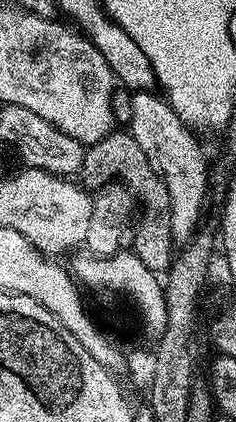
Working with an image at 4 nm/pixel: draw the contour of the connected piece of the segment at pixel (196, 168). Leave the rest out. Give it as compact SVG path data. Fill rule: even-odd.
M135 91L132 92L133 99L133 119L129 126L129 132L133 139L137 139L137 144L141 146L141 151L145 151L147 161L157 171L157 175L165 183L169 191L171 203L171 238L176 243L186 243L199 232L203 217L203 204L207 201L207 157L203 154L203 149L199 146L200 138L180 119L177 111L158 92L155 91Z

